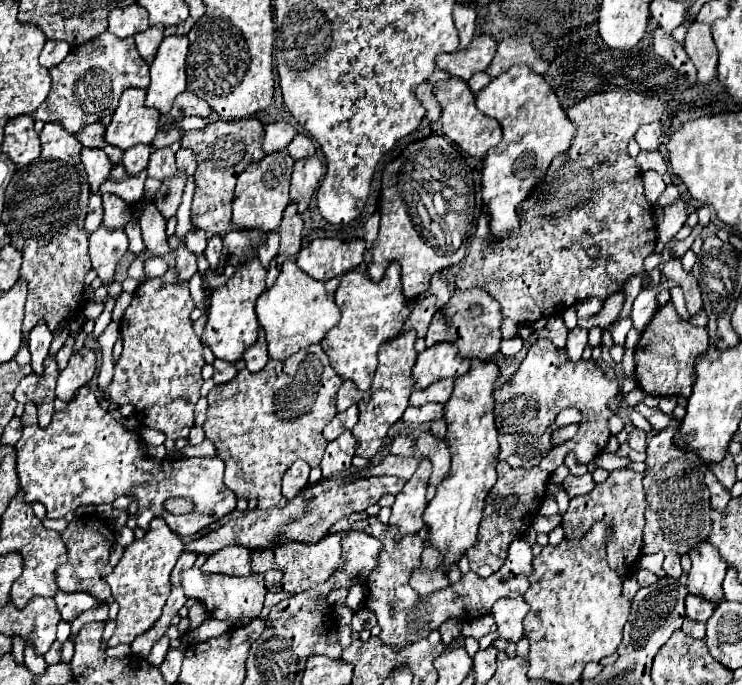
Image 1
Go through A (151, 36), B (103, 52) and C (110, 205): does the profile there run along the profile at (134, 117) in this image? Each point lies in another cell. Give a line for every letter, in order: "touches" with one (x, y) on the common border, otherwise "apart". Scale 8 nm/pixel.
A: apart
B: touches (123, 91)
C: apart

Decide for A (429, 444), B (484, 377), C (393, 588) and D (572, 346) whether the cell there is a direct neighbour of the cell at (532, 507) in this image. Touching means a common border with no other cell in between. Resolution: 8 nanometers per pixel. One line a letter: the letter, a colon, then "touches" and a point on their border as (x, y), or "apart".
A: apart
B: touches (483, 507)
C: touches (501, 565)
D: apart

